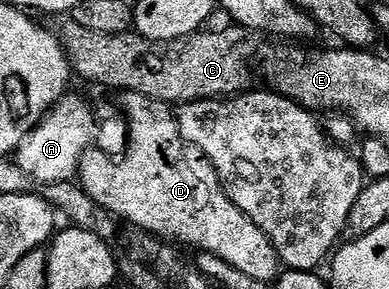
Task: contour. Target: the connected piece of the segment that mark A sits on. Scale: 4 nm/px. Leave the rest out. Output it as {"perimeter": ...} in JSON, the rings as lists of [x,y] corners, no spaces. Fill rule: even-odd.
{"perimeter":[[[67,95],[26,136],[26,142],[16,150],[16,164],[22,168],[25,177],[39,186],[71,180],[77,174],[83,152],[95,142],[97,148],[111,155],[126,152],[128,125],[121,116],[118,117],[106,117],[98,125],[97,115],[80,98]]]}

